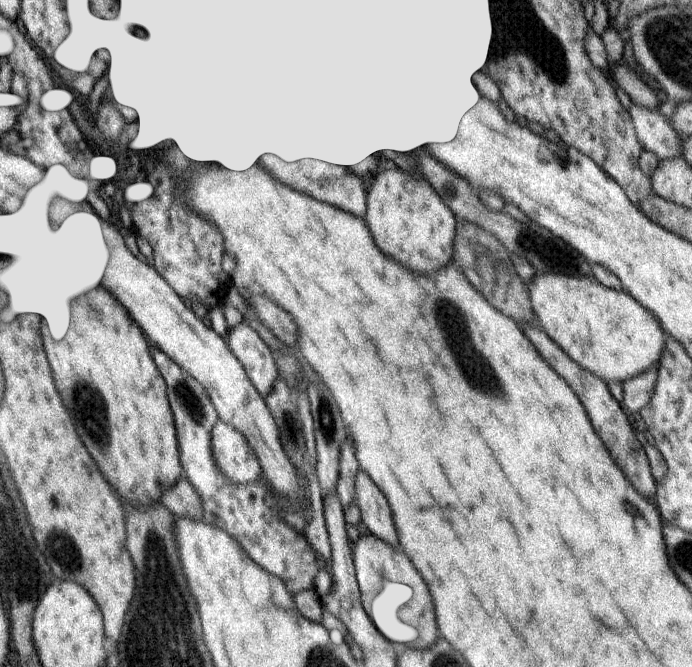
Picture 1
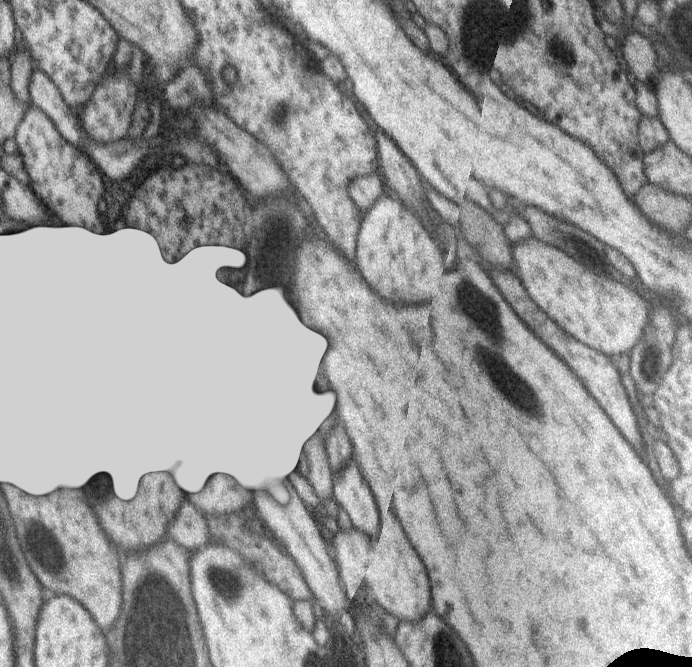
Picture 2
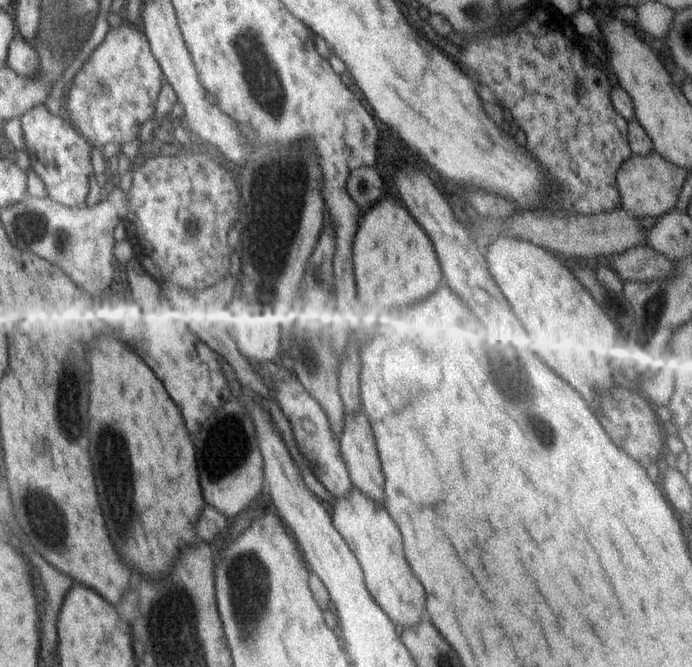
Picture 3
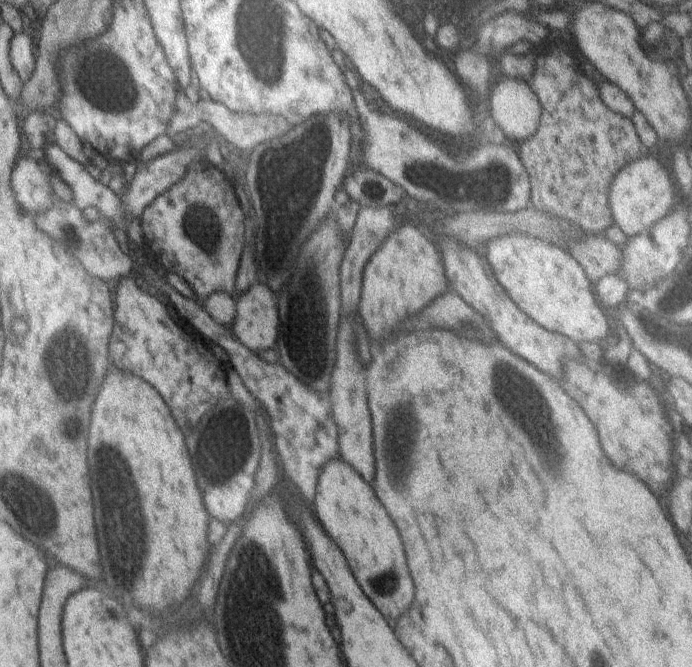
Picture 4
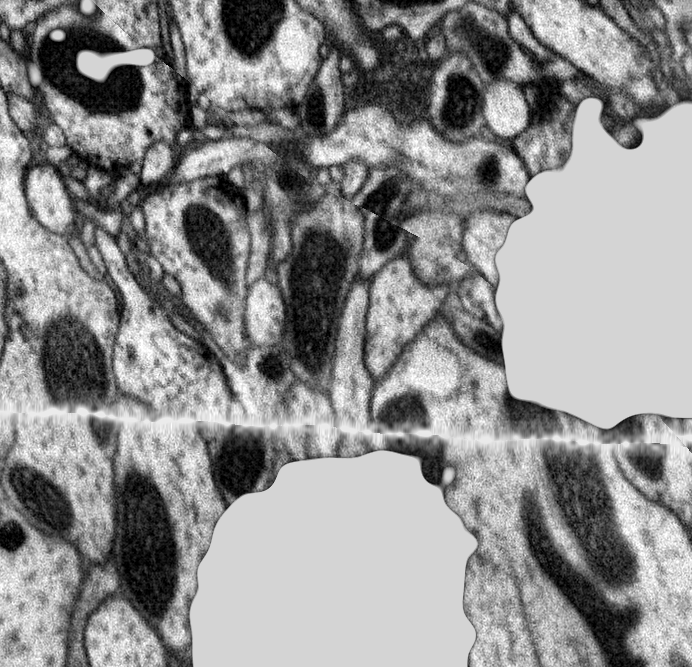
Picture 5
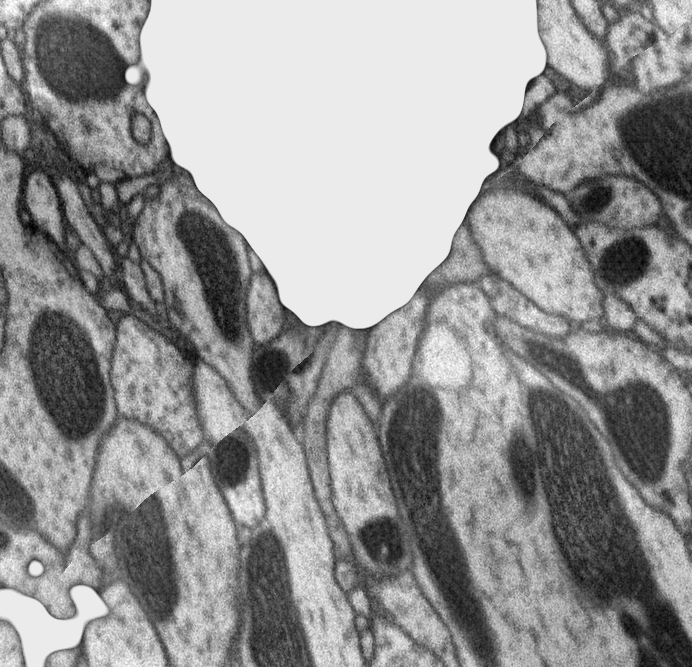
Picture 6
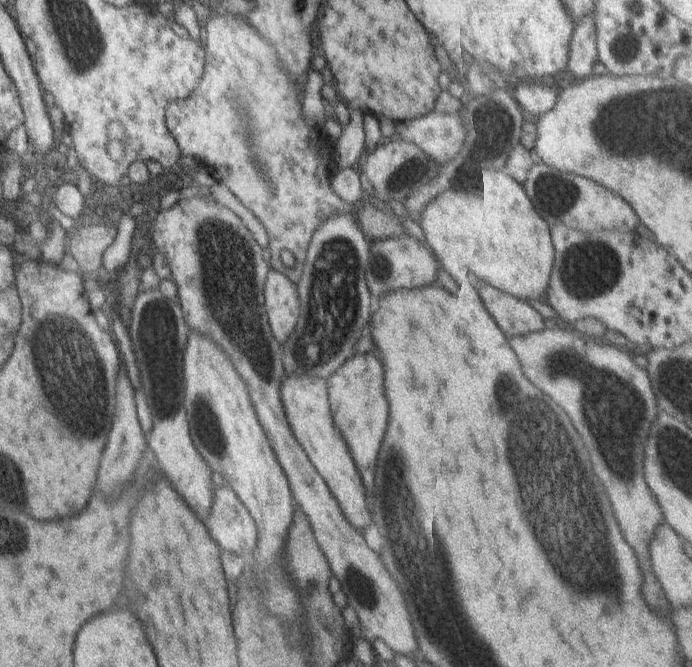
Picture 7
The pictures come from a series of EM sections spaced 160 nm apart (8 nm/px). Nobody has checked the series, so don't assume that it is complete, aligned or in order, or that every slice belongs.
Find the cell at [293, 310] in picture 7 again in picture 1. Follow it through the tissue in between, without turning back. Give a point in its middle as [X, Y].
[259, 361]

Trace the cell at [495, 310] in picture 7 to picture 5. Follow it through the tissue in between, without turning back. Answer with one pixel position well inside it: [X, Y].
[479, 295]

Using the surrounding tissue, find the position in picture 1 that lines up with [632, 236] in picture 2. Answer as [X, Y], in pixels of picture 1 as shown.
[627, 252]

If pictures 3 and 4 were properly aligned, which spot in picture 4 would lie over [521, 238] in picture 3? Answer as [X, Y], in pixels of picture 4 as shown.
[528, 239]

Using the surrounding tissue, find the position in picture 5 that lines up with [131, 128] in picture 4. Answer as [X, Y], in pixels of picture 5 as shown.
[130, 134]

